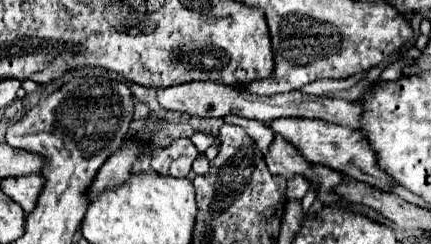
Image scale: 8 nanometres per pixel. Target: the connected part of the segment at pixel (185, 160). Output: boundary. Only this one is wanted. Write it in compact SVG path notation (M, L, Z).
M175 139L169 147L157 149L151 153L151 167L159 175L171 175L171 177L187 177L191 171L193 161L199 157L199 149L193 145L191 139Z

